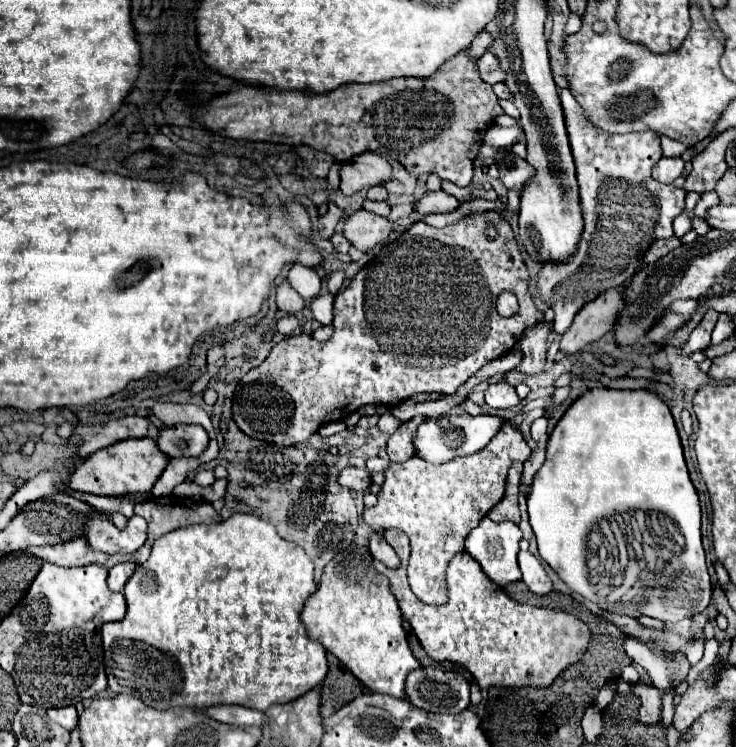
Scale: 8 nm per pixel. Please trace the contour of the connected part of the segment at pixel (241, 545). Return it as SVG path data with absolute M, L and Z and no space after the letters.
M232 514L224 522L214 524L196 524L194 528L178 528L166 536L160 536L152 544L150 558L146 564L138 566L134 576L128 580L124 588L124 596L128 602L128 612L120 622L108 622L102 626L102 642L104 642L104 666L108 676L108 688L116 694L130 694L138 696L144 704L154 706L158 710L174 708L174 706L212 706L212 704L238 704L248 708L258 708L264 712L272 704L286 704L292 702L306 692L314 690L328 674L328 662L326 662L326 650L312 642L306 636L304 624L300 622L300 612L304 608L304 602L308 596L316 592L314 582L314 564L302 552L302 548L294 542L288 542L278 536L276 528L254 516L254 514Z

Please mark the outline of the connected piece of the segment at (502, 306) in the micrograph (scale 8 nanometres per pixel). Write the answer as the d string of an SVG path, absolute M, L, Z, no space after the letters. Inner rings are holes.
M502 292L498 296L498 314L500 316L514 316L518 312L518 300L510 292Z

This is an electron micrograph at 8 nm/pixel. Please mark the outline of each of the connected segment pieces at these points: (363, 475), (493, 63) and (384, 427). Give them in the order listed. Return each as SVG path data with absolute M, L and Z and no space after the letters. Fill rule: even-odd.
M342 468L338 472L338 484L342 484L344 488L350 488L350 490L366 492L370 488L372 480L370 480L368 470L364 470L364 468Z
M486 52L486 54L478 60L478 72L480 72L480 78L486 80L488 84L504 82L504 72L500 70L496 56L492 56L490 52Z
M384 414L384 416L380 416L380 422L378 422L378 428L380 428L380 432L384 432L384 434L392 434L396 428L400 426L400 422L396 420L396 418L392 418L390 414Z

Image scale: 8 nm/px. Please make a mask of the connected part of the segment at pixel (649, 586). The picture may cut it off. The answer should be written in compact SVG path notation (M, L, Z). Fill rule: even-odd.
M592 388L584 392L560 418L560 422L554 426L548 446L546 446L546 460L542 468L534 476L532 492L528 498L528 514L530 514L530 524L534 528L536 540L538 540L538 550L540 558L550 564L550 568L578 594L584 598L600 604L606 610L626 614L632 618L638 616L650 616L662 622L678 622L682 618L690 618L694 614L700 614L708 608L712 600L712 584L710 584L710 574L706 568L704 560L704 548L702 548L702 538L700 538L700 502L698 502L698 492L688 476L688 468L684 462L684 452L682 444L678 438L678 430L674 424L674 418L664 404L654 392L638 388L638 390L610 390L610 388ZM608 596L620 596L618 602L608 604Z

